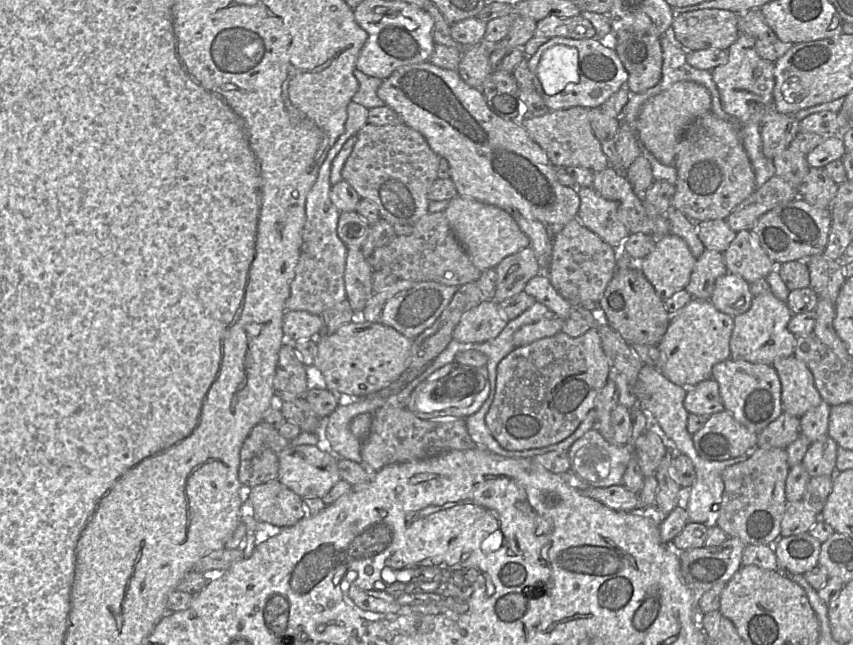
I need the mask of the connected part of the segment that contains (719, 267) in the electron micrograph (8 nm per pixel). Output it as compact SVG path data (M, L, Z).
M705 249L695 261L686 290L694 299L710 300L717 278L727 272L723 253Z

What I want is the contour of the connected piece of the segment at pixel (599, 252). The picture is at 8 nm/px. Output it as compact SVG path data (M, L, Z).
M577 218L557 233L547 274L554 289L570 304L595 310L618 268L618 251L587 229Z

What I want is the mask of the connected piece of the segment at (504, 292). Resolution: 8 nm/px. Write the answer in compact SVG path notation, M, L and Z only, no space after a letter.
M528 246L504 258L496 267L496 290L493 301L500 304L524 291L527 282L540 273L533 249Z

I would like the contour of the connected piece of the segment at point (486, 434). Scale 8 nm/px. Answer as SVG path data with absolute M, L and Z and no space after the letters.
M494 393L489 394L477 412L465 418L468 433L477 446L485 448L493 453L509 458L523 457L523 453L520 453L520 451L504 449L486 426L485 415L493 402L493 394Z

